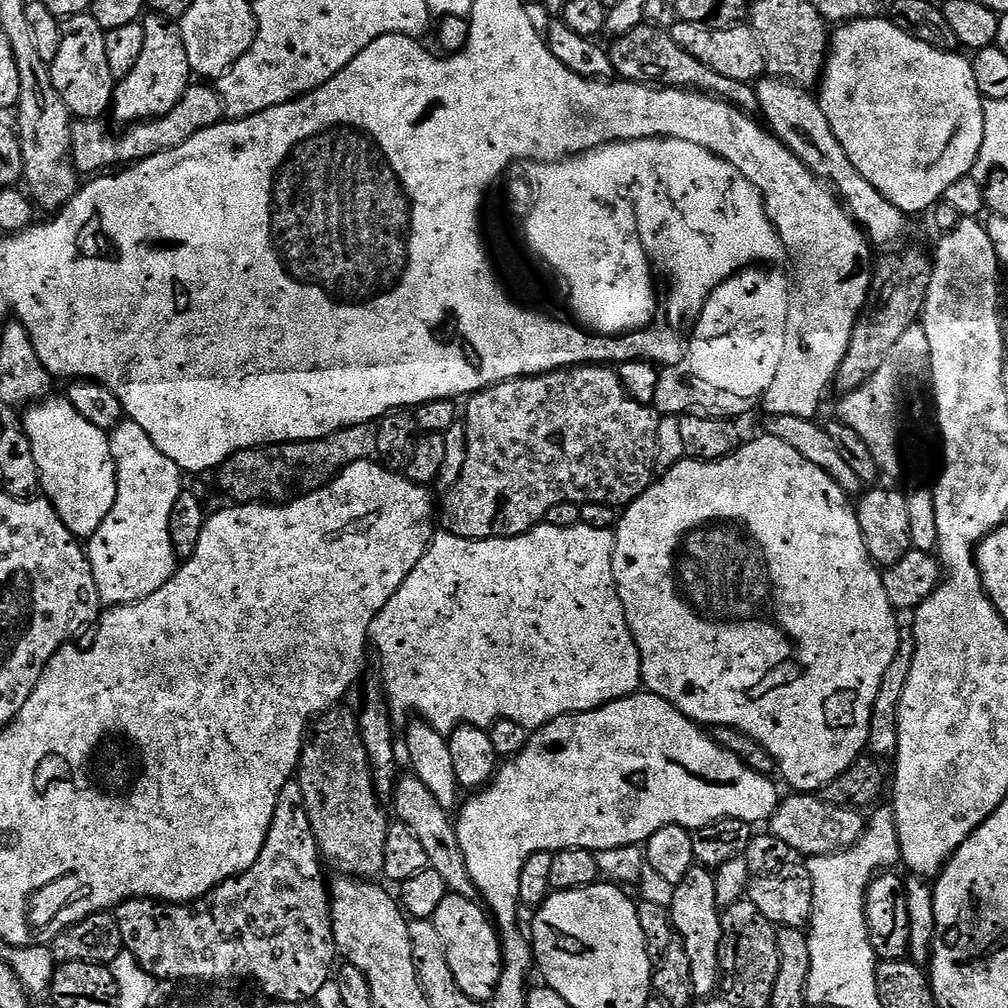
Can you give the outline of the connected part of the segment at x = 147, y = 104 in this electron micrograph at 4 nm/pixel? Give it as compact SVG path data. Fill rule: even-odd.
M148 14L142 20L146 30L146 43L134 70L126 78L117 80L112 95L110 116L121 120L121 125L139 124L142 120L152 120L156 116L165 116L186 94L194 73L190 58L186 58L186 46L180 37L179 23L165 16Z

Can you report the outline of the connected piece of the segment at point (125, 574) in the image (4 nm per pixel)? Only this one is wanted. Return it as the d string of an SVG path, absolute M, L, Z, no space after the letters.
M130 419L123 420L110 433L112 442L112 458L116 461L116 481L118 482L118 498L114 498L114 510L106 514L106 522L98 526L98 530L87 537L86 551L88 561L94 574L94 582L98 586L100 603L104 606L118 604L137 604L150 594L154 594L172 577L178 567L178 557L170 542L170 514L174 510L174 502L182 491L180 479L182 473L179 466L170 462L154 442Z

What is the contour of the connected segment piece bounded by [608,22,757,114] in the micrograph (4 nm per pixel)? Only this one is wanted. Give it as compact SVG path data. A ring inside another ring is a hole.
M640 22L637 28L624 32L608 48L608 57L614 66L616 76L621 80L630 80L634 84L650 84L662 88L686 88L699 90L707 95L715 96L737 108L752 114L757 111L756 89L751 83L734 82L730 78L722 78L722 74L714 74L710 66L698 62L694 54L686 54L678 42L674 42L671 31L664 32L652 22Z

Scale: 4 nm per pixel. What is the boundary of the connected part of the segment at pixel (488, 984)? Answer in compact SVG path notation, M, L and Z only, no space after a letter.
M449 894L446 898L442 898L442 903L432 915L431 921L442 937L442 946L446 946L446 958L450 962L450 970L454 970L454 982L462 986L462 994L481 1002L491 1001L504 969L504 959L500 953L498 929L490 919L489 913L475 900Z

